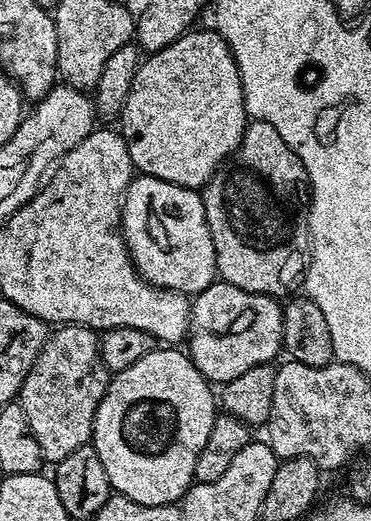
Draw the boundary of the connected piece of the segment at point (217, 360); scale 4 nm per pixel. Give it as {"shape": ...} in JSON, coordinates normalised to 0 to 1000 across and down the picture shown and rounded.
{"shape":[[[582,539],[561,547],[536,566],[520,568],[512,585],[512,639],[507,645],[507,679],[528,708],[558,731],[596,739],[668,716],[668,708],[690,708],[690,701],[736,699],[739,687],[763,672],[760,658],[763,583],[741,568],[668,562],[658,555],[636,555],[636,547],[615,547]]]}

